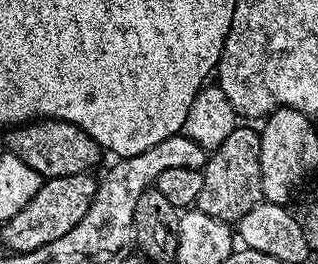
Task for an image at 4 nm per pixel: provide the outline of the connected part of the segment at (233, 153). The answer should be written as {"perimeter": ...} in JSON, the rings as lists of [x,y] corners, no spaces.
{"perimeter":[[[236,125],[218,148],[212,150],[207,157],[207,164],[202,167],[203,180],[201,181],[201,193],[197,193],[195,207],[201,213],[209,213],[209,217],[217,217],[228,225],[234,224],[243,215],[249,213],[261,202],[259,180],[259,137],[260,132],[251,125]]]}

